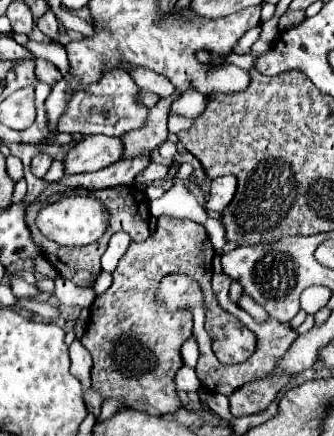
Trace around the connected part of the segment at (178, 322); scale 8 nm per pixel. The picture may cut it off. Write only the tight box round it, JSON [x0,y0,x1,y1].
[81,217,255,415]

